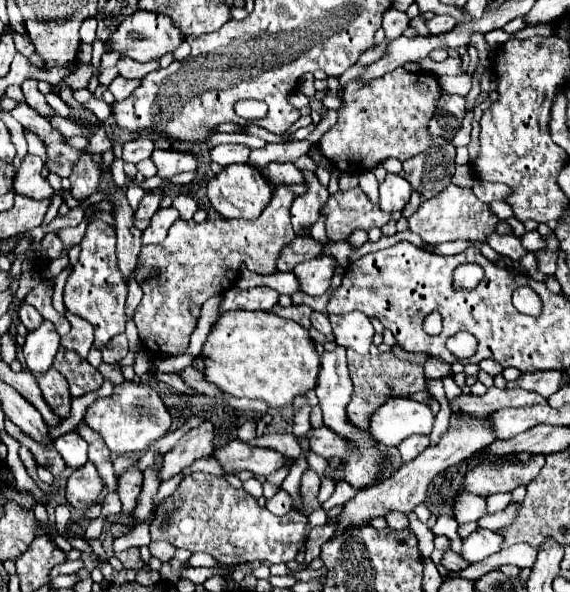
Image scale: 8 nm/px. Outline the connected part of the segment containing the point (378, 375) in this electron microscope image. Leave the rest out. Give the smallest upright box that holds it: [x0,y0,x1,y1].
[346,351,426,429]

